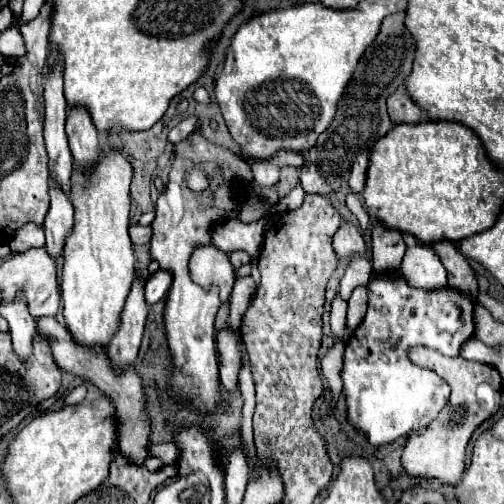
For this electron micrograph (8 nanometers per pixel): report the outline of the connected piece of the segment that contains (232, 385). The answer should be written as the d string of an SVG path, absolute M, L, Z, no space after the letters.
M224 327L218 331L216 341L218 341L218 363L220 363L220 381L226 391L234 391L238 387L238 373L240 373L240 335Z

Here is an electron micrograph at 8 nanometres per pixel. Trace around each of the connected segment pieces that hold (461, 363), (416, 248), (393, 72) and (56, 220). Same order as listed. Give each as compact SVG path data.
M418 347L416 351L412 351L410 359L416 365L424 365L432 369L436 375L440 375L452 387L452 393L450 393L448 407L438 415L438 419L434 419L432 425L408 437L402 453L402 471L412 479L426 477L426 479L438 479L444 485L458 485L464 473L464 451L466 451L468 439L474 433L474 429L492 415L490 411L482 409L480 403L476 401L476 389L480 383L490 383L498 393L498 401L500 401L500 391L502 391L500 375L494 367L486 363L466 361L462 357L444 357L438 351L432 351L426 347Z
M422 243L408 247L402 263L404 265L394 275L402 277L410 287L424 291L438 291L448 287L446 269L440 261L440 255L432 247Z
M404 11L390 15L382 23L376 41L362 55L350 83L346 85L342 99L338 101L338 111L334 121L330 123L328 131L324 131L318 137L314 149L310 149L304 155L300 185L304 187L306 193L320 193L320 195L336 193L342 185L346 185L350 165L352 161L356 161L358 153L366 151L370 143L376 143L380 137L384 137L390 131L392 123L386 113L384 97L388 99L396 91L396 87L400 87L402 81L408 77L412 69L412 55L414 55L414 43L408 31L404 31L402 19L404 19Z
M50 187L50 211L46 215L46 251L60 263L64 259L64 243L74 227L74 207L66 195L60 195L56 187Z

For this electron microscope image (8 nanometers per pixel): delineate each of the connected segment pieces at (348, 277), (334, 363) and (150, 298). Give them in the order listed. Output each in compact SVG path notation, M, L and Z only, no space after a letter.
M354 259L340 281L340 295L348 299L358 285L366 285L366 281L370 279L370 273L372 273L372 265L368 259Z
M336 343L332 351L328 351L322 359L322 373L328 381L332 401L338 399L342 391L342 379L340 379L340 367L342 367L342 357L344 357L344 343Z
M150 275L150 279L146 281L146 287L144 287L146 301L150 305L154 305L160 299L164 299L166 293L168 293L168 289L170 289L170 283L172 283L170 275Z

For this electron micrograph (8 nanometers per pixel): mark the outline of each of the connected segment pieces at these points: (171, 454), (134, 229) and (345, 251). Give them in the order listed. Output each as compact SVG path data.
M160 443L160 445L148 447L148 453L150 453L152 457L158 457L164 465L172 465L172 463L176 461L178 447L174 447L174 443Z
M132 225L130 227L130 239L134 245L146 245L150 241L150 227L140 227L140 225Z
M342 223L340 231L334 235L334 251L338 257L350 257L354 253L364 253L366 243L360 235L360 229L352 223Z

